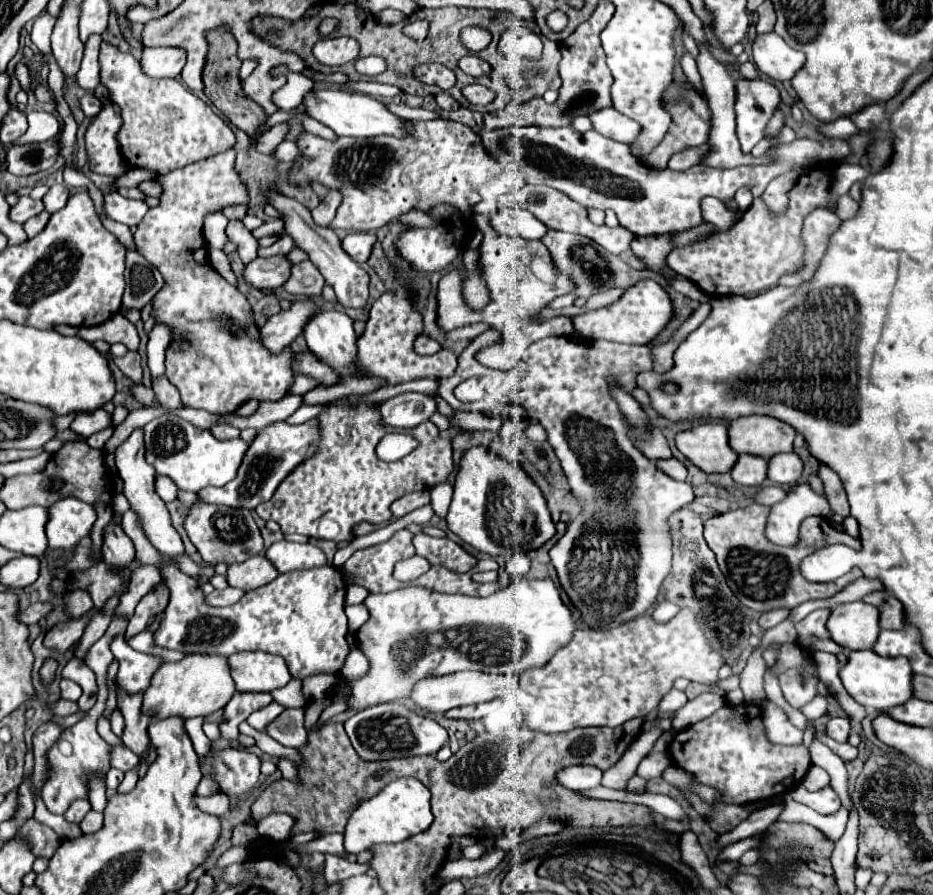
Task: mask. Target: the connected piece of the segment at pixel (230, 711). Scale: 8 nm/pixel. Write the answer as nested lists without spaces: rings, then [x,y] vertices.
[[[237,692],[233,694],[231,702],[223,708],[223,720],[219,724],[221,730],[221,738],[211,742],[211,750],[225,750],[231,748],[231,740],[235,740],[237,736],[237,726],[247,720],[247,716],[263,706],[267,706],[271,702],[271,694],[243,694]]]

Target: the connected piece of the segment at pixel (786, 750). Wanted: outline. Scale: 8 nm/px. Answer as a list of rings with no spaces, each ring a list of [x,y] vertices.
[[[747,702],[727,704],[709,718],[679,732],[669,744],[669,752],[675,766],[689,774],[693,784],[715,788],[723,804],[747,804],[779,796],[801,784],[811,766],[805,744],[771,744],[765,736],[761,708]]]

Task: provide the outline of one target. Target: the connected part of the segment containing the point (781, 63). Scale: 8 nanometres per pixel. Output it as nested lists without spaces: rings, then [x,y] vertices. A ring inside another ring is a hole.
[[[759,34],[753,42],[753,62],[771,80],[787,82],[805,64],[805,54],[787,46],[787,42],[775,34]]]

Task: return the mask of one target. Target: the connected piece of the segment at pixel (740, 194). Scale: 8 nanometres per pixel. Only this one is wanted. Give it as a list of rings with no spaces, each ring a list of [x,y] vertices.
[[[743,186],[743,188],[737,190],[735,200],[739,204],[739,210],[747,210],[751,206],[751,202],[753,202],[753,194],[751,194],[751,190],[747,186]]]

